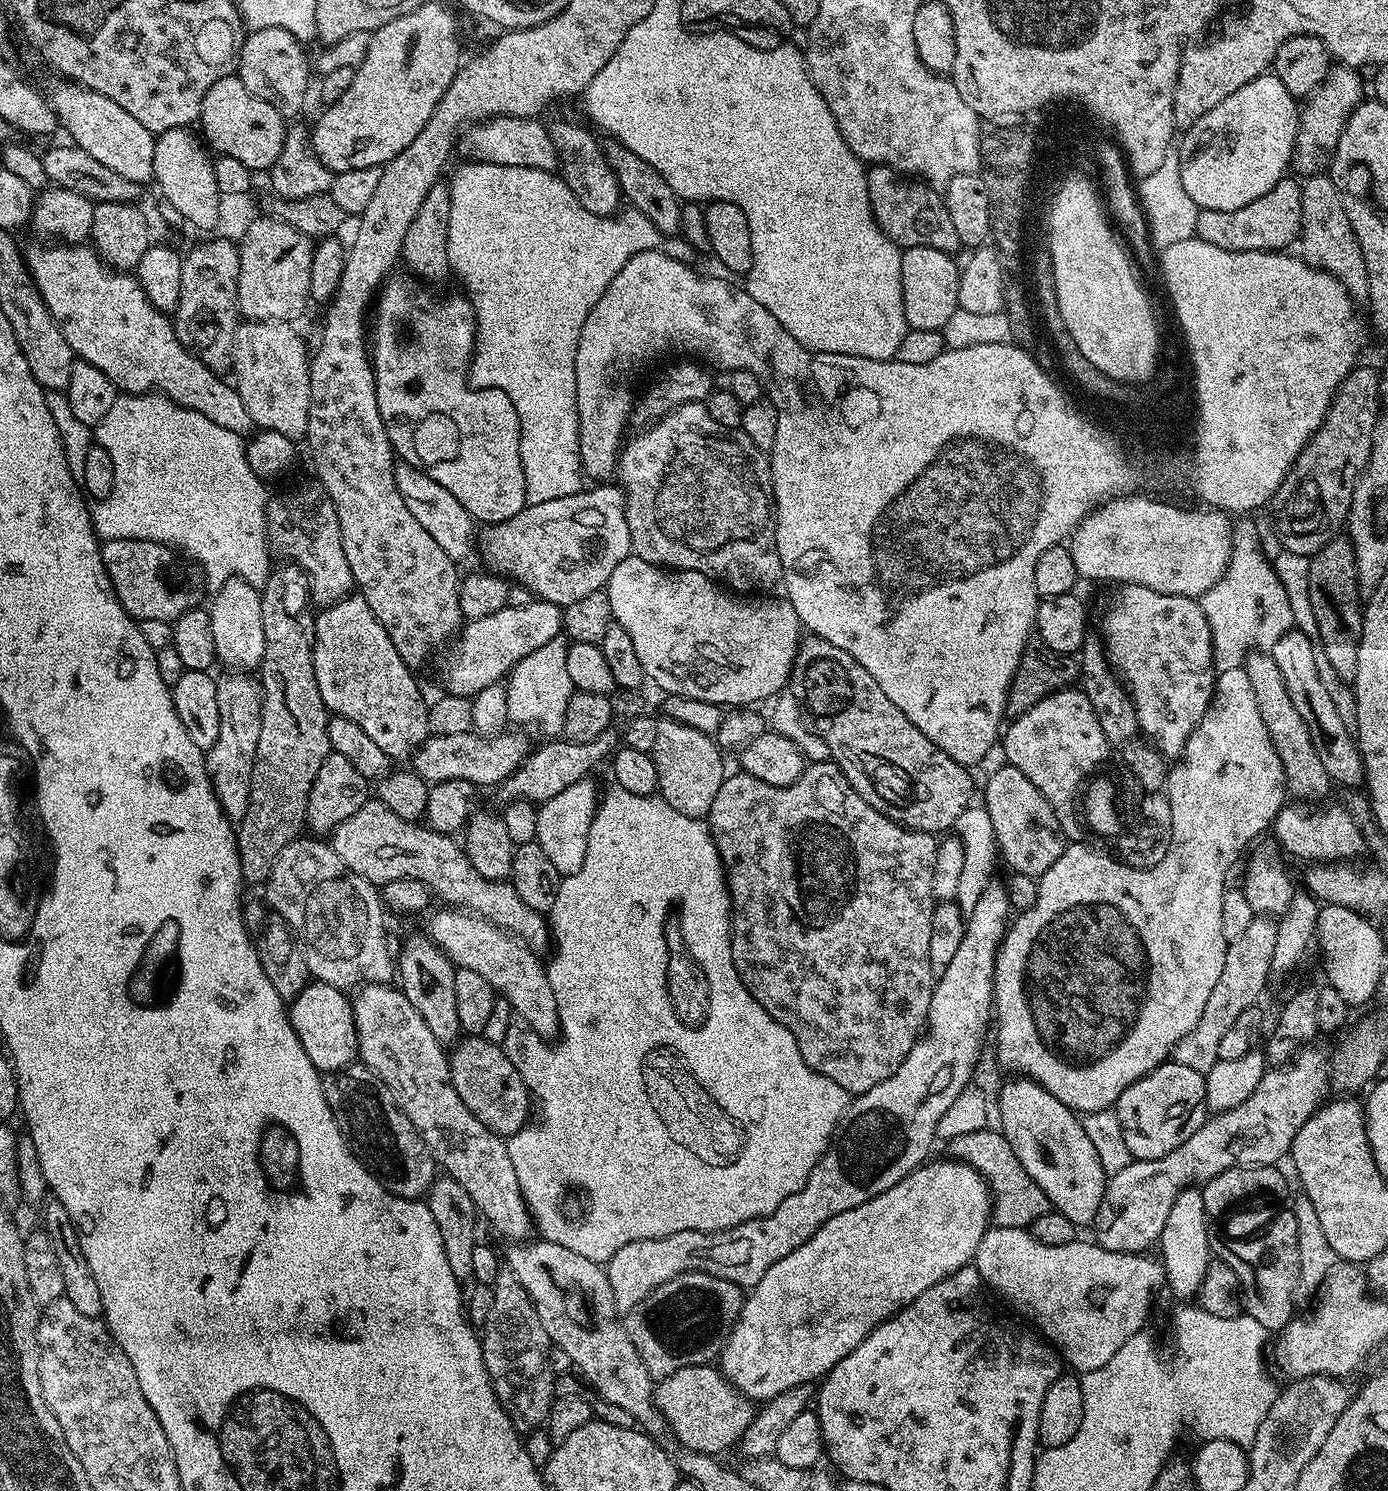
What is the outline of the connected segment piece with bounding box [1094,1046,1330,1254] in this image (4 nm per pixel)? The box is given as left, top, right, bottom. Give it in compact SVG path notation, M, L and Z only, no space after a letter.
M1305 1046L1289 1062L1269 1067L1264 1073L1262 1082L1258 1082L1258 1090L1254 1090L1254 1094L1250 1094L1250 1098L1246 1098L1242 1106L1209 1115L1203 1126L1194 1134L1190 1134L1190 1138L1186 1138L1186 1142L1182 1142L1178 1150L1162 1158L1133 1160L1122 1170L1111 1173L1102 1198L1102 1206L1094 1221L1095 1243L1111 1252L1147 1253L1151 1249L1148 1247L1151 1244L1153 1247L1159 1241L1162 1226L1166 1226L1166 1217L1174 1206L1174 1198L1178 1198L1182 1189L1202 1186L1210 1178L1222 1174L1222 1170L1245 1168L1251 1164L1279 1165L1281 1163L1279 1160L1283 1156L1285 1159L1291 1153L1298 1130L1302 1130L1302 1126L1320 1107L1325 1099L1324 1087L1327 1089L1330 1084L1329 1053L1314 1047Z

